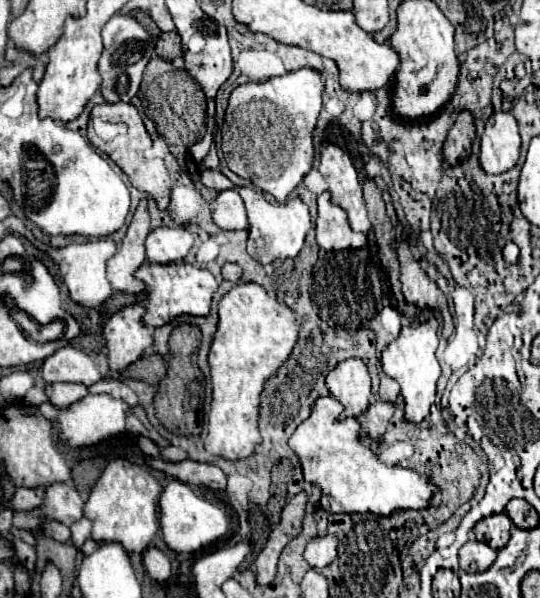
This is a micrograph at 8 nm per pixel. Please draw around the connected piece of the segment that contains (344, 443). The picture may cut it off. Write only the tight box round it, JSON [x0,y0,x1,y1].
[288,397,440,517]

